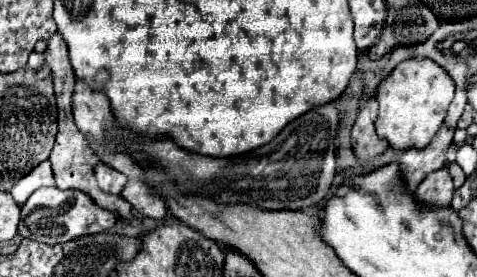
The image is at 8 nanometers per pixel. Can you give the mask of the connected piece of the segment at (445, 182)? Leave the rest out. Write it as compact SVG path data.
M448 165L442 169L430 173L416 189L416 197L428 205L448 205L452 201L456 187L452 181L452 175L448 171Z

